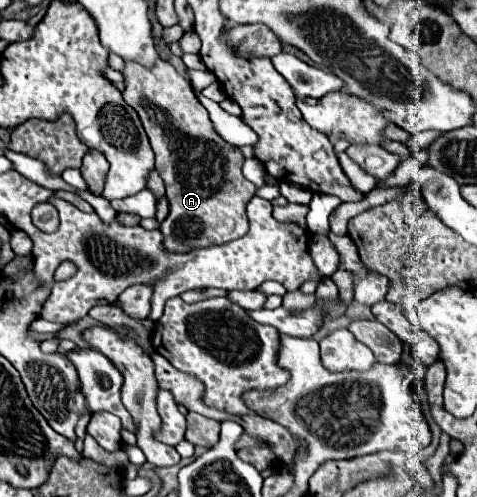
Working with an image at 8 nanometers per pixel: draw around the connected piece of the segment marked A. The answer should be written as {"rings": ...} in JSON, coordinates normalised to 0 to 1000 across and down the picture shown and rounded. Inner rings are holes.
{"rings":[[[331,119],[323,127],[323,135],[314,135],[314,139],[285,123],[264,123],[264,131],[252,147],[260,151],[260,167],[264,167],[264,179],[256,183],[260,203],[277,219],[285,219],[285,227],[302,252],[302,264],[306,264],[319,304],[323,304],[327,344],[335,348],[344,376],[348,376],[348,396],[356,400],[356,429],[335,453],[335,465],[344,473],[344,497],[356,509],[394,509],[403,501],[470,493],[495,477],[507,477],[520,465],[516,412],[537,392],[537,372],[524,368],[507,352],[512,316],[499,304],[499,296],[478,292],[449,268],[436,223],[411,199],[398,163],[390,155],[382,155],[344,119]]]}

